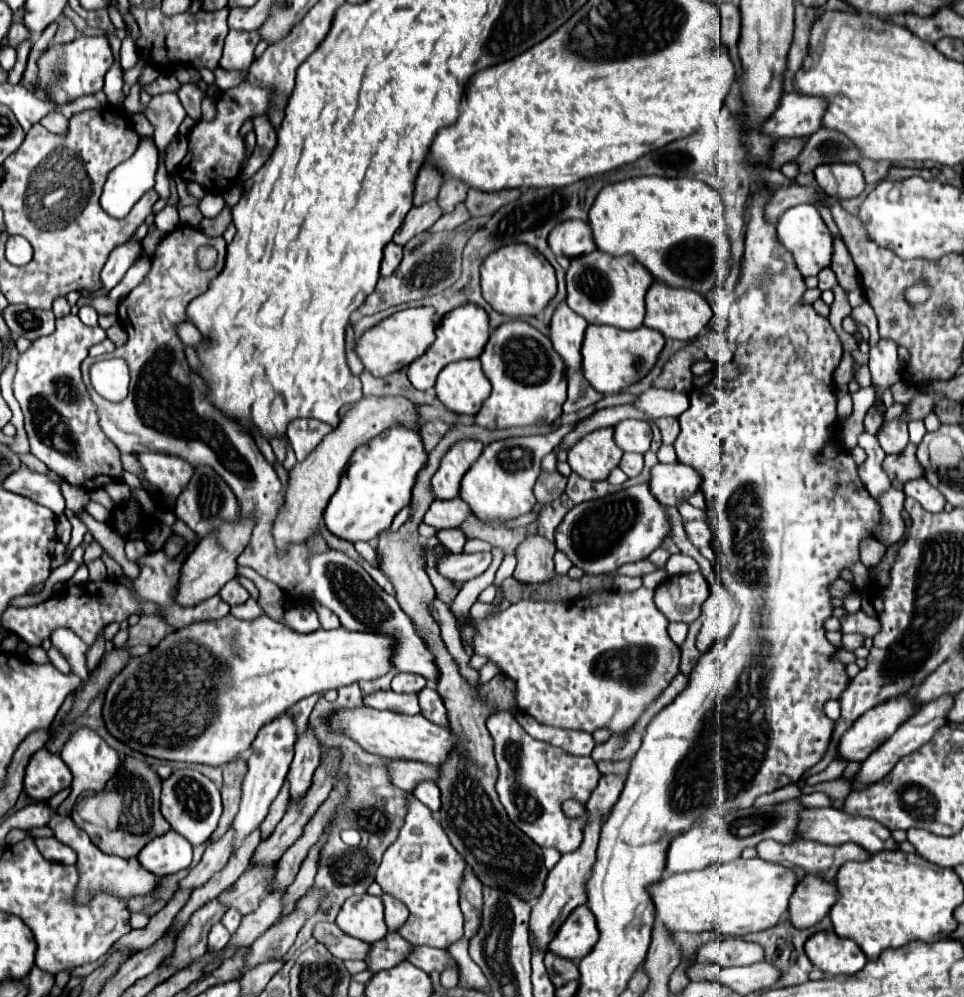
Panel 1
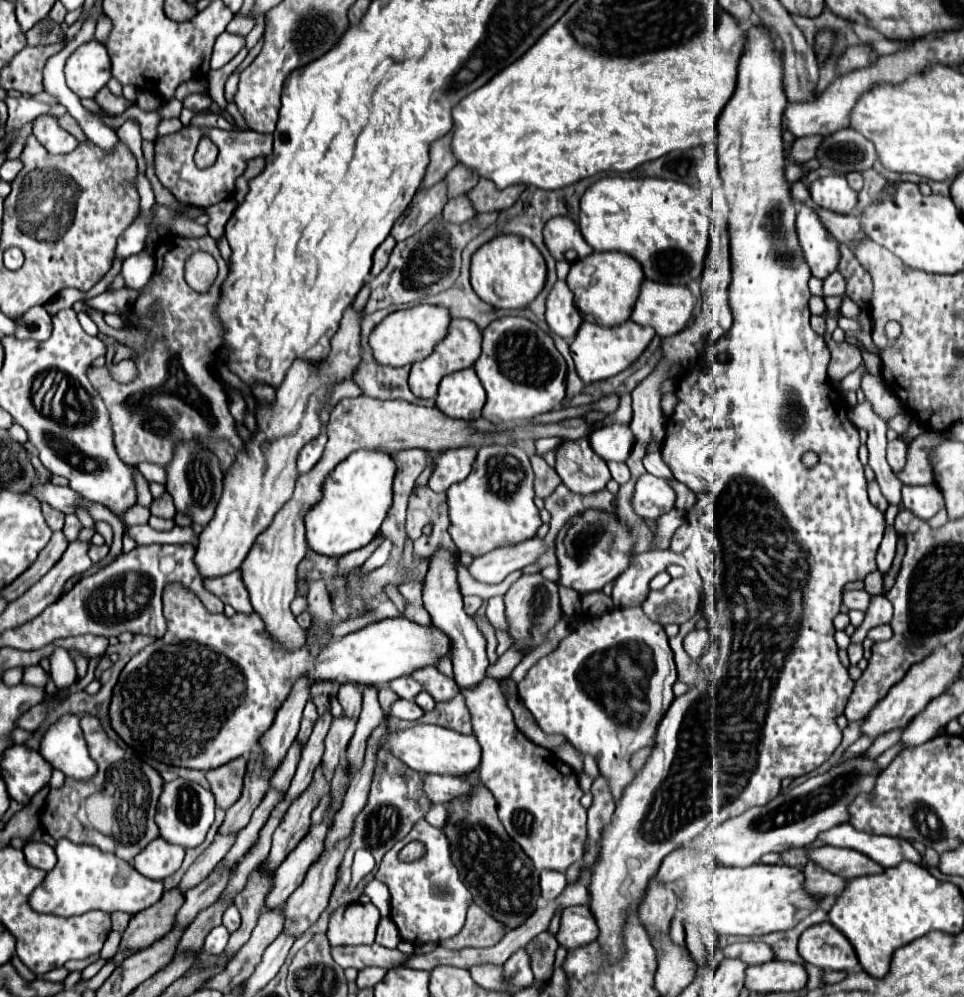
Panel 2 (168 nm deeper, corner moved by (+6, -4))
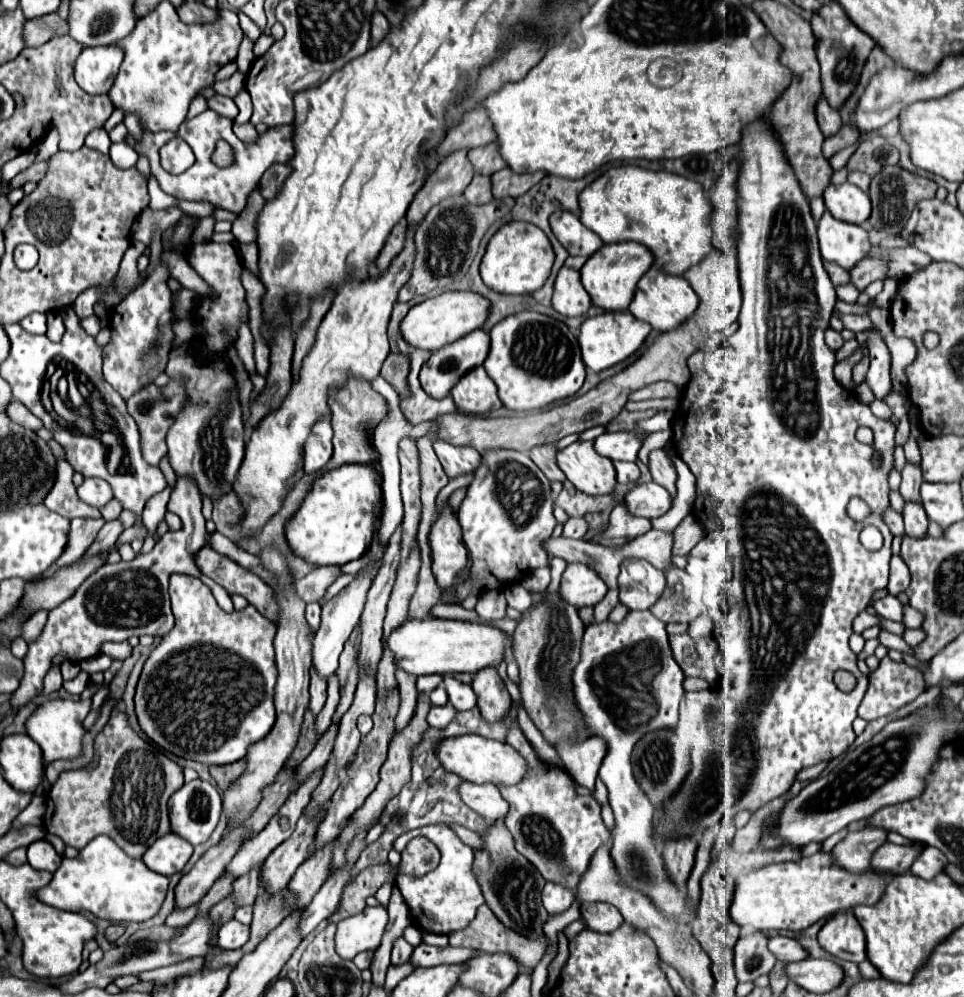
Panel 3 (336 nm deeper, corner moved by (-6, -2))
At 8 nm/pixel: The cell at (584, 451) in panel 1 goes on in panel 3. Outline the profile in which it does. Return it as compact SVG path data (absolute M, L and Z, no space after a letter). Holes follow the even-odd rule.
M578 441L558 451L558 467L586 495L604 495L616 485L614 465L608 457L594 451L594 441Z

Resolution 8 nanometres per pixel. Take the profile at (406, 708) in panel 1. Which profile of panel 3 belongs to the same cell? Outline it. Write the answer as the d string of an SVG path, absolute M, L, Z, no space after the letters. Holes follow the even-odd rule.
M452 703L448 705L442 705L442 707L432 707L430 713L428 713L428 723L432 727L438 727L438 729L444 729L456 715L456 709L452 707Z

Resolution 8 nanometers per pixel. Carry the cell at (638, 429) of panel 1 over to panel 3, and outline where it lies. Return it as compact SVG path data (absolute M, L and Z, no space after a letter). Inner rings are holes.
M602 433L596 451L612 461L636 461L642 441L634 433Z

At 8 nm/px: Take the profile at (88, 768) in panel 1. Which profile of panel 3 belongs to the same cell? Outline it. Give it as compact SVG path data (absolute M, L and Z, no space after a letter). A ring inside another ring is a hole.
M54 699L42 703L28 719L26 719L26 733L40 745L44 753L44 763L52 763L56 759L74 759L82 753L82 721L90 711L90 699L72 701L72 699Z

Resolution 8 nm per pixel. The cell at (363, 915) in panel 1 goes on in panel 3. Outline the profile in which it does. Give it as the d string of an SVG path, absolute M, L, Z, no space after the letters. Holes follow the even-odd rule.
M366 907L362 913L342 919L336 931L336 953L342 959L354 959L362 951L374 951L380 945L388 923L384 907Z

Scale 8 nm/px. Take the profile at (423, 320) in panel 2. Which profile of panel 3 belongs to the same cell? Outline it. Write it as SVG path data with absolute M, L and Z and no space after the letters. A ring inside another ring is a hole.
M446 291L432 299L426 299L420 305L414 305L400 323L400 331L412 347L438 351L440 347L464 337L466 333L480 329L488 319L488 311L490 311L488 299L474 291Z

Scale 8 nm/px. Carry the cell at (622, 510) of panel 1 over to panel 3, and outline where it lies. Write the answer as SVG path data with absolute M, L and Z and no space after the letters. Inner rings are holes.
M568 565L566 571L562 573L560 581L560 597L572 607L582 609L582 607L594 607L598 601L604 599L608 587L604 581L586 565Z

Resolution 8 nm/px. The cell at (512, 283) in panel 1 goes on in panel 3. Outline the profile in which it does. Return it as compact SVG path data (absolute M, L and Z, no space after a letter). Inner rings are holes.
M510 221L502 225L490 239L480 263L480 275L482 281L498 293L530 295L544 285L544 281L550 275L552 263L554 263L554 251L544 231L526 221Z

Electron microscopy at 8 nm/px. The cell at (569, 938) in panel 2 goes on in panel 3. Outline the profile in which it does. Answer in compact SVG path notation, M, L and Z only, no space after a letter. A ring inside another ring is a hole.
M582 903L582 919L590 931L612 933L622 925L622 915L610 903Z

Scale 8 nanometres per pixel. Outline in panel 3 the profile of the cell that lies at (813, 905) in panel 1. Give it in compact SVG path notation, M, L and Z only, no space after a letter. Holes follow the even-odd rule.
M864 827L860 831L848 833L834 849L832 857L836 863L852 873L862 873L868 869L868 863L882 843L886 843L888 831L880 831L880 827Z

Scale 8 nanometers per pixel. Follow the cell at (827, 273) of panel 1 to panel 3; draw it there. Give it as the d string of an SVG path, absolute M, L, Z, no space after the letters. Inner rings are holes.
M866 257L862 259L852 271L852 285L860 291L864 291L872 281L876 279L886 279L886 273L888 273L888 267L884 267L884 263L880 263L878 259L872 259L872 257Z

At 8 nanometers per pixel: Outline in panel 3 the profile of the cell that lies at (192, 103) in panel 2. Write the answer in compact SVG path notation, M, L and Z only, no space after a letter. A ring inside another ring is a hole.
M214 95L212 99L208 99L208 107L214 109L216 113L220 113L222 117L228 117L228 119L234 119L238 115L238 107L230 97Z

